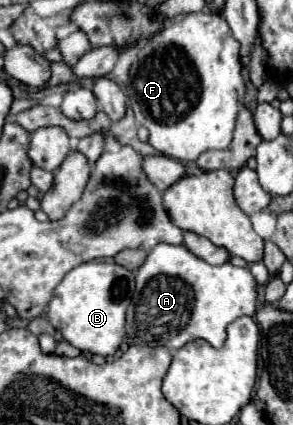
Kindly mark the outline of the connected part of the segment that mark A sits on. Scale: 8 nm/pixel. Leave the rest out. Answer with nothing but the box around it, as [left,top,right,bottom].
[127,243,257,349]

